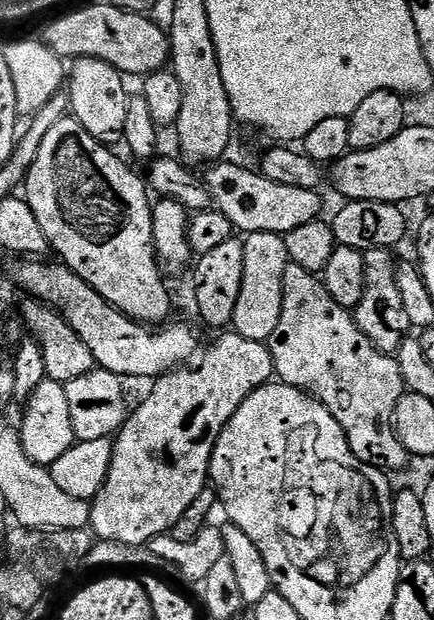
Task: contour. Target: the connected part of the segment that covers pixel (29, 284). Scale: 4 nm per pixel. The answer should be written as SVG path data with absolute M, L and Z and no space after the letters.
M49 261L18 262L21 263L17 267L18 285L29 294L29 297L49 304L65 318L67 325L71 325L71 329L75 329L75 333L79 333L79 338L87 345L87 349L91 349L94 364L100 370L110 371L122 377L130 375L133 379L153 381L159 375L166 375L167 372L176 371L178 367L188 364L193 356L197 354L199 350L197 335L187 324L169 321L154 329L152 326L137 323L134 319L126 317L119 309L115 309L106 299L99 297L99 293L95 293L95 289L91 289L91 285L87 285L87 281L80 279L64 263L60 261L45 262Z

